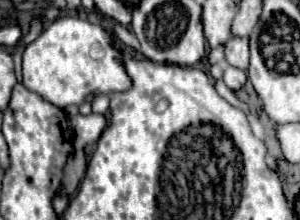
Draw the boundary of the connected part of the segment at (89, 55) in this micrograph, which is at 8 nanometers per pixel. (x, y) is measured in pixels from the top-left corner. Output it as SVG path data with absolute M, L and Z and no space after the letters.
M61 16L55 22L49 24L31 44L25 46L23 50L23 86L35 94L39 94L45 102L51 102L57 108L67 108L71 104L79 106L83 102L91 102L99 94L113 94L113 92L125 92L129 90L129 76L123 68L123 64L117 60L119 52L111 46L111 36L107 34L105 28L91 24L81 18L71 18L71 16Z

